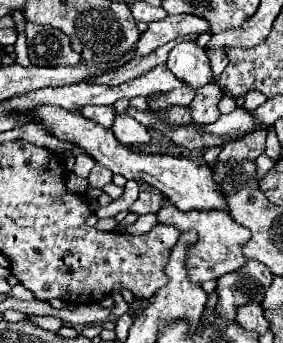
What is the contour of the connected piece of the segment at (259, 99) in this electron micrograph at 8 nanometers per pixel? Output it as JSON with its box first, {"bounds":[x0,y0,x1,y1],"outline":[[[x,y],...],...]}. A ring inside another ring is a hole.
{"bounds":[245,91,267,111],"outline":[[[249,91],[247,95],[245,95],[245,109],[249,109],[249,111],[253,111],[253,109],[257,109],[261,103],[265,103],[267,99],[263,97],[263,93],[259,93],[259,91]]]}

